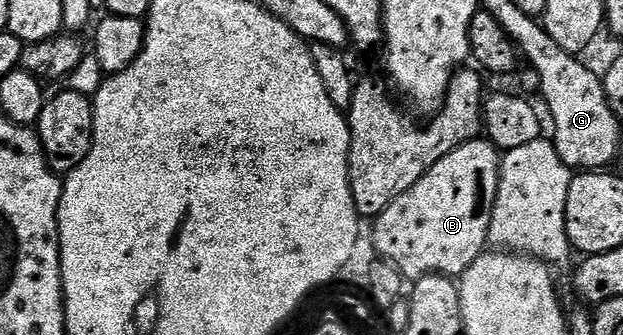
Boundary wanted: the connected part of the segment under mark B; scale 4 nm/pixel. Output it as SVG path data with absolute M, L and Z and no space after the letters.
M483 137L454 148L450 156L442 156L410 192L402 192L371 223L377 255L408 280L428 274L464 275L489 245L488 229L500 183L501 157L501 151Z

